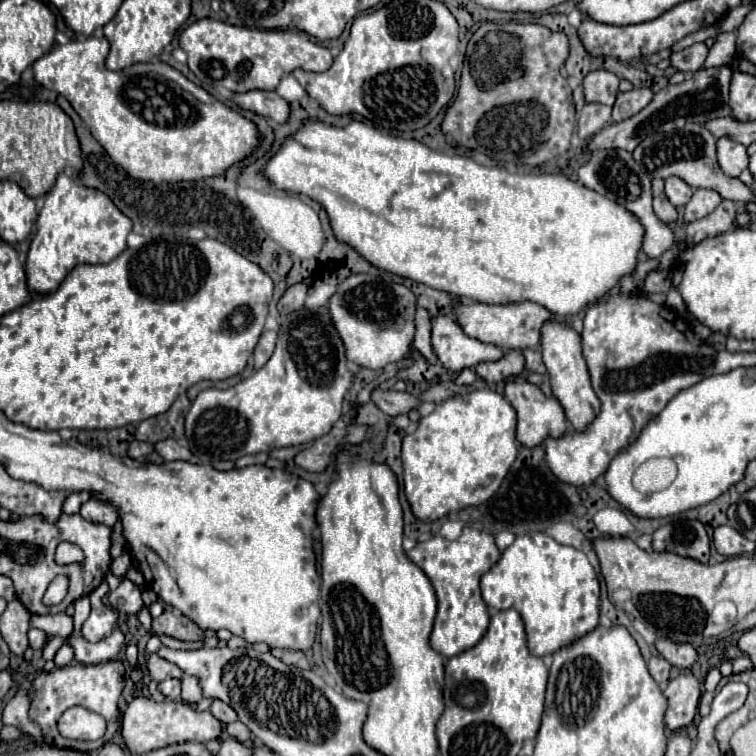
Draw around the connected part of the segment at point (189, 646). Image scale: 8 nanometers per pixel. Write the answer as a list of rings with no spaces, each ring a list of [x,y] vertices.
[[[161,634],[161,636],[159,636],[159,640],[161,640],[161,642],[163,642],[167,648],[173,648],[173,650],[195,650],[203,646],[201,641],[179,642],[179,640],[169,638],[169,636],[165,636],[165,634]]]

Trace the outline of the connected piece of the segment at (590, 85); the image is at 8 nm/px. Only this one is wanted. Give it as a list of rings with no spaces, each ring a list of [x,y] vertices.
[[[595,70],[585,76],[583,88],[587,102],[601,102],[613,106],[619,90],[619,78],[607,70]]]

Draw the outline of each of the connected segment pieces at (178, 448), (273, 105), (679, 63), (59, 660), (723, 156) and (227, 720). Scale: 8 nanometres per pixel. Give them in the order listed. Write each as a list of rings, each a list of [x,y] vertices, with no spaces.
[[[161,440],[155,444],[155,450],[159,452],[159,456],[165,460],[165,462],[173,462],[173,460],[185,460],[189,462],[191,460],[191,452],[181,446],[177,440]]]
[[[251,90],[251,92],[243,92],[243,94],[233,94],[231,100],[239,108],[251,110],[273,122],[285,122],[289,116],[289,104],[277,92]]]
[[[699,42],[677,54],[671,54],[671,66],[681,72],[697,72],[703,68],[705,58],[707,58],[707,46],[705,42]]]
[[[63,644],[57,650],[57,654],[55,654],[53,660],[55,660],[55,666],[67,666],[67,664],[71,664],[73,662],[73,648],[67,646],[67,644]]]
[[[719,138],[717,140],[717,160],[719,160],[721,170],[727,176],[739,176],[749,164],[747,148],[741,146],[739,142],[733,142],[731,138]]]
[[[213,700],[213,704],[211,704],[211,714],[213,714],[219,722],[223,722],[223,724],[231,724],[231,722],[237,720],[235,710],[233,710],[229,704],[221,702],[221,700]]]

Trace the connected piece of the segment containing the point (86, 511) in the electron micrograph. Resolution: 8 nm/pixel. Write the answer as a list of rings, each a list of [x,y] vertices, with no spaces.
[[[91,498],[87,504],[83,504],[79,514],[89,522],[99,522],[107,526],[113,526],[119,518],[117,508],[111,502],[101,502],[99,498]]]

